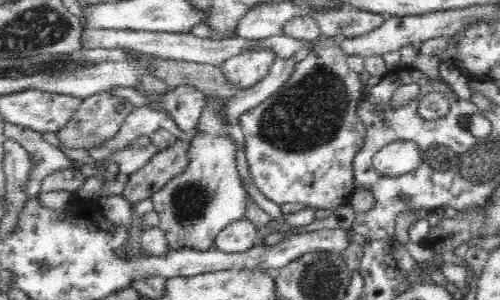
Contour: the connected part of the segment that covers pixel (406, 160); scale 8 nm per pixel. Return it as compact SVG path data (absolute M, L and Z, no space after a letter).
M396 141L386 145L373 157L374 169L383 176L396 177L420 167L420 148L412 141Z

